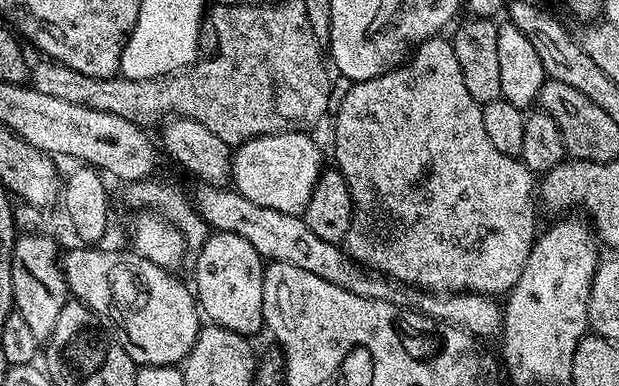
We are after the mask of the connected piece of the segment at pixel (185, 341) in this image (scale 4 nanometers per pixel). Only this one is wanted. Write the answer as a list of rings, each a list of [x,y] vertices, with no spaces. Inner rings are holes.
[[[75,246],[68,253],[63,253],[62,267],[64,269],[64,281],[68,284],[68,291],[75,299],[79,300],[81,304],[85,304],[86,307],[92,309],[97,316],[103,318],[113,329],[115,329],[116,336],[120,339],[120,345],[126,350],[126,354],[130,354],[132,361],[137,366],[143,366],[145,368],[170,368],[173,366],[183,365],[184,359],[190,354],[190,350],[194,346],[194,342],[198,338],[202,327],[202,313],[200,305],[194,295],[193,289],[188,288],[182,281],[176,277],[169,269],[158,266],[154,262],[150,262],[146,258],[142,258],[138,253],[125,250],[125,252],[119,252],[116,248],[104,248],[100,246]]]

